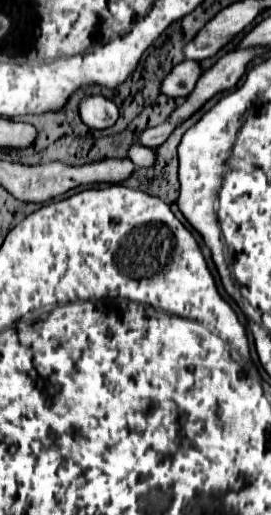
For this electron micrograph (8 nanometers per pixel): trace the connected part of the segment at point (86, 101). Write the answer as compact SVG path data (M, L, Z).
M87 93L79 101L79 115L81 115L81 121L87 127L91 127L91 129L107 129L107 127L111 127L117 121L119 109L105 95Z

